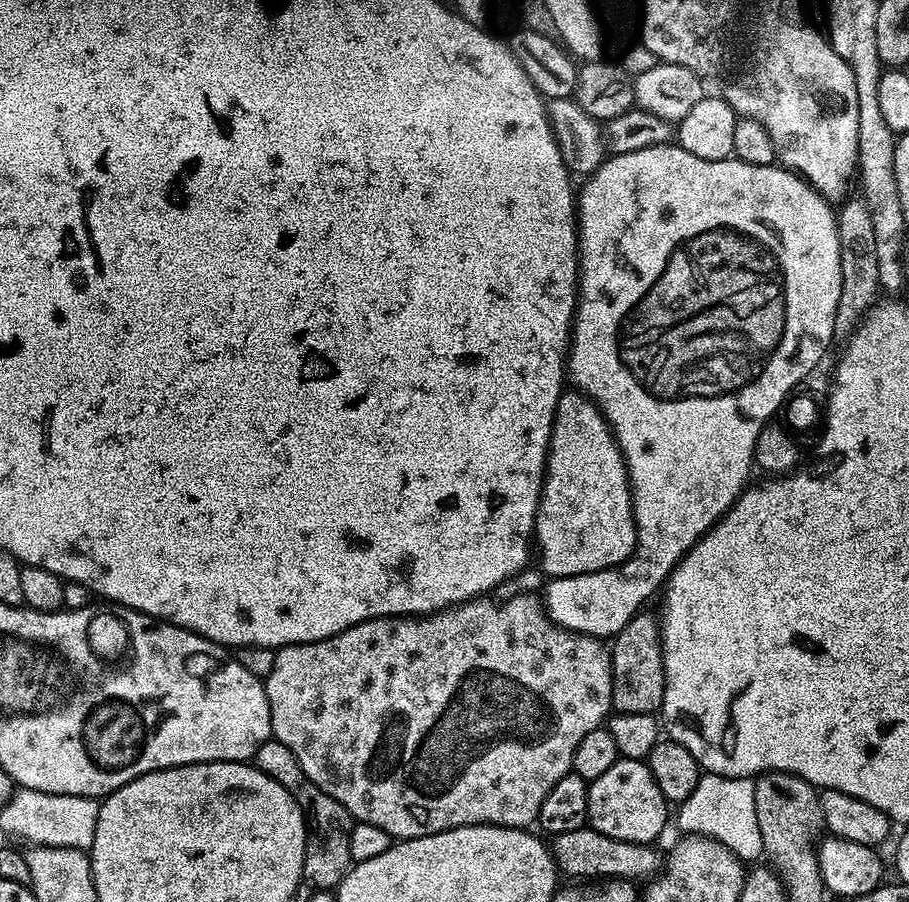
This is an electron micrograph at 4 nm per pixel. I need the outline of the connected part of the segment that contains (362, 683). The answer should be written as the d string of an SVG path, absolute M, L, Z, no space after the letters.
M512 596L509 600L502 601L501 604L495 604L494 601L488 599L492 598L466 600L463 604L453 604L451 608L442 608L439 612L426 616L383 616L382 618L374 618L373 620L350 626L325 640L310 642L309 644L288 644L284 648L276 649L274 670L268 675L268 679L264 681L266 698L270 702L270 722L272 723L273 737L278 742L282 742L282 746L286 746L286 750L290 750L290 754L294 754L294 758L298 762L298 766L302 766L306 778L310 778L310 782L314 782L314 786L318 786L318 790L330 794L330 798L334 798L342 806L346 806L346 810L352 815L353 821L369 824L370 826L378 826L378 830L386 830L386 834L391 836L393 841L413 840L414 838L422 838L423 836L438 834L451 828L461 828L471 824L497 824L503 828L523 829L527 829L532 824L535 825L540 818L542 802L546 802L546 794L550 794L550 790L554 790L554 782L558 782L572 771L572 755L574 750L578 748L578 742L582 742L582 738L586 738L586 734L590 734L590 730L601 727L613 711L612 654L603 639L595 636L583 636L581 632L567 632L565 628L560 628L548 617L543 603L537 597L535 600L532 596Z

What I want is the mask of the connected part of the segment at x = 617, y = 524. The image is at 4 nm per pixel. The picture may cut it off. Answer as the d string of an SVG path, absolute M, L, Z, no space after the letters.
M565 390L556 407L556 421L552 423L552 437L548 443L548 461L544 464L544 485L540 488L540 508L536 512L535 543L540 543L540 568L545 577L581 576L594 574L598 570L616 568L633 556L636 550L636 519L632 509L632 487L628 485L628 467L624 465L624 455L616 445L616 436L608 420L600 413L600 407L589 396L579 390Z

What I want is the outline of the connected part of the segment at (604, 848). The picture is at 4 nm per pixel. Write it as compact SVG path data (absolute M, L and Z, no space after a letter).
M585 826L578 830L570 830L566 834L552 836L550 840L552 857L556 859L556 867L561 873L568 876L600 876L609 880L631 880L633 882L648 882L661 871L662 856L655 852L652 844L635 844L634 842L622 842L618 838L610 838L602 834L596 828Z

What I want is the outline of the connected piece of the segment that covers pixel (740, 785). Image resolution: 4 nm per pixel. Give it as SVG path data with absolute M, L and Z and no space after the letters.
M701 775L698 786L694 786L694 794L682 801L674 812L674 824L681 828L681 833L690 836L705 836L716 840L726 850L730 850L741 862L761 859L764 856L762 830L758 830L758 810L754 810L754 790L756 781L752 778L730 778L729 776Z

